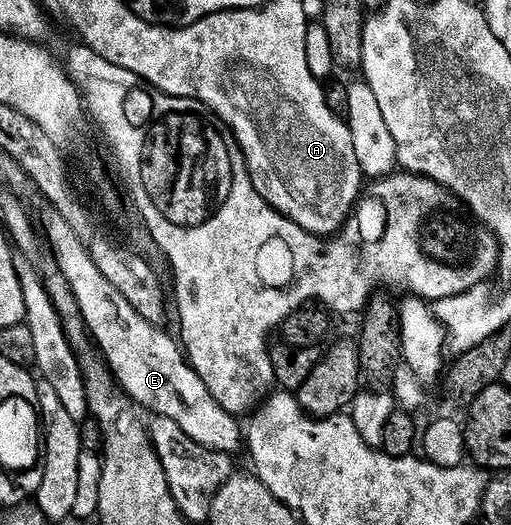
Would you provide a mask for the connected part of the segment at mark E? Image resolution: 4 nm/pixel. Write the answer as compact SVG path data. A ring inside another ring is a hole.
M44 201L38 207L38 219L48 242L50 249L55 257L55 261L69 287L72 289L73 296L76 297L79 320L83 322L83 328L87 331L89 338L98 345L97 350L102 354L107 368L111 371L118 387L123 391L127 398L130 398L137 406L141 405L150 410L151 414L166 416L176 422L182 434L192 438L197 444L204 445L207 450L225 455L238 447L241 448L244 433L239 420L227 413L220 406L214 397L208 392L204 381L190 367L185 360L181 346L164 331L161 326L153 325L141 317L130 306L114 285L100 273L94 261L89 257L87 244L76 235L74 229L66 222L61 213L50 202Z

